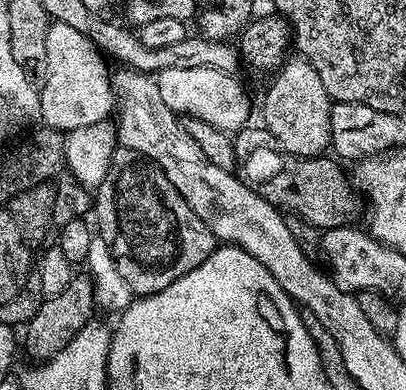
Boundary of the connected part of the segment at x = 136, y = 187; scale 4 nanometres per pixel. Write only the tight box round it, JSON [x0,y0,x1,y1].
[95,147,219,296]

